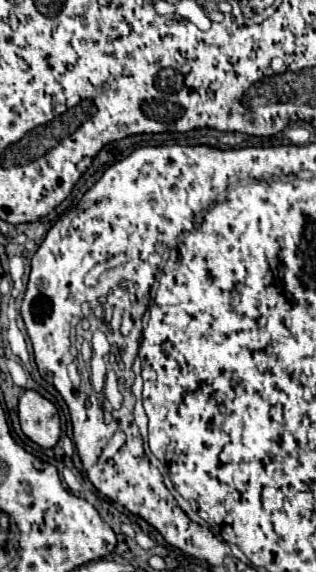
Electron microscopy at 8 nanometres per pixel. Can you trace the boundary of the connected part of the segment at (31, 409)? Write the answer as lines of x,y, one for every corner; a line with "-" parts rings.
25,390
19,398
19,424
23,434
41,448
53,448
61,436
55,406
35,390

